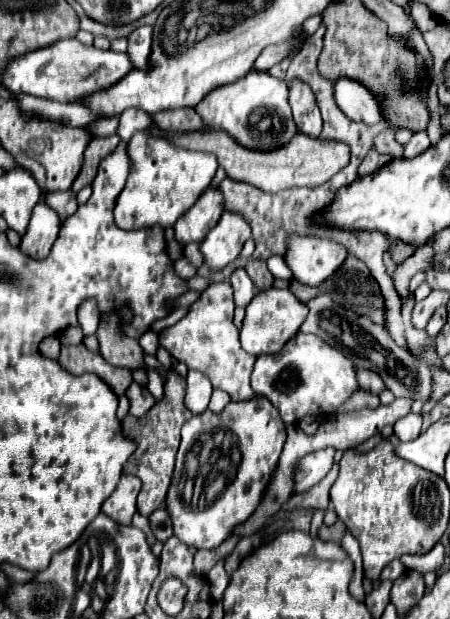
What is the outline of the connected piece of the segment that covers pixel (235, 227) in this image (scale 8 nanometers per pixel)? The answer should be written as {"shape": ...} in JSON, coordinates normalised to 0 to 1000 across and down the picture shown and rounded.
{"shape":[[[498,342],[489,359],[449,391],[449,407],[467,436],[489,436],[529,417],[542,391],[556,384],[556,365],[538,346]]]}

